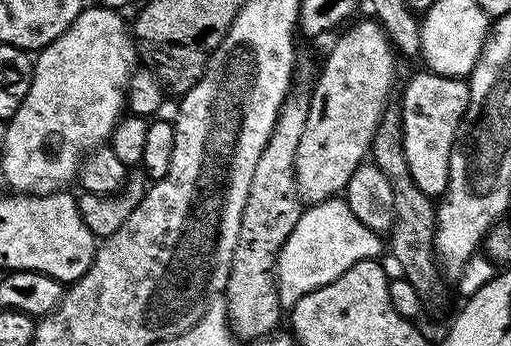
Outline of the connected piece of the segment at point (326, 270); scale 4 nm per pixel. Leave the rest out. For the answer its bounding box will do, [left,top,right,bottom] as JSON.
[274,197,384,307]

